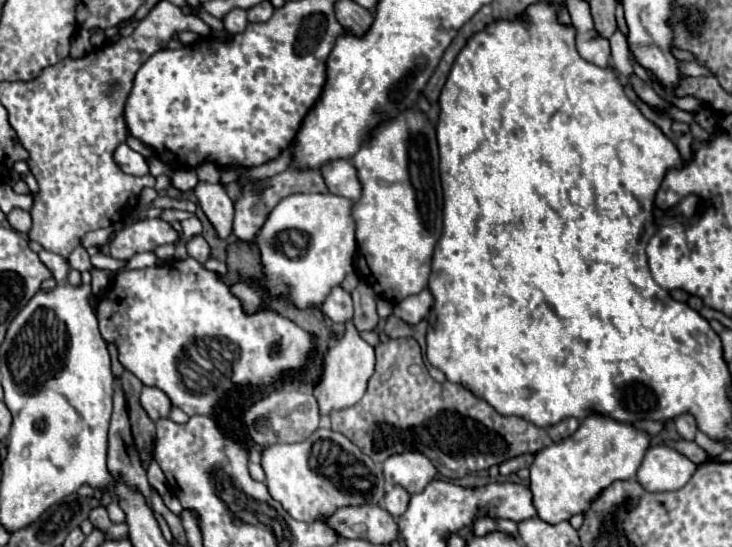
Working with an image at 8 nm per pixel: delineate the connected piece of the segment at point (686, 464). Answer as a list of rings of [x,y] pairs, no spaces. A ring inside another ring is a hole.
[[[651,446],[637,470],[639,484],[649,492],[679,490],[695,472],[695,464],[671,446]]]

